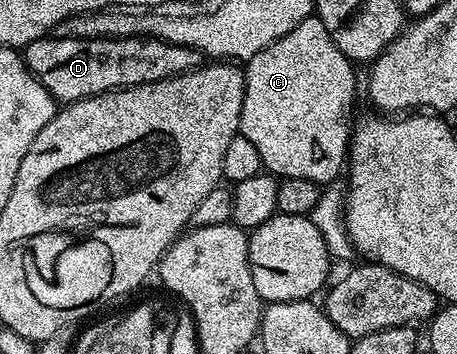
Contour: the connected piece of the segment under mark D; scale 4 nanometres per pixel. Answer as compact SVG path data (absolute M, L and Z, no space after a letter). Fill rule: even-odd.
M46 35L24 46L23 60L47 87L58 103L82 101L112 89L125 89L128 85L155 83L168 77L178 77L190 69L198 69L203 57L187 45L173 45L159 37L138 35L136 37L73 37Z

